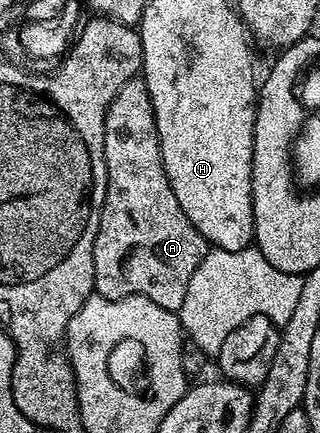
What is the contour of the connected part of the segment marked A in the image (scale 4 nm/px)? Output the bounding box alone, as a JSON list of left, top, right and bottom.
[93,79,207,313]

